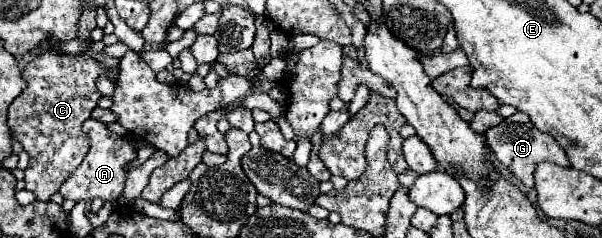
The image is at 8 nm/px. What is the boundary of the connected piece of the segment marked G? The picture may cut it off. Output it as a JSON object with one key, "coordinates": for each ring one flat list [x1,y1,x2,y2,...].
{"coordinates":[[521,111,515,113,515,115,511,115,511,117,507,117,501,125,489,129,489,131,485,133,485,139,487,139,489,147,493,149,495,157,497,157,505,167,509,167,509,169,515,173,515,177,521,179,527,187,533,187,533,185,535,185,535,167,537,167,541,161,553,161,553,163,557,163,557,165,561,165,561,167,567,167,567,155,565,155,565,151,559,147,559,143,557,143,551,135,547,135,547,133,531,127,529,115,525,115,525,113,521,113]]}

